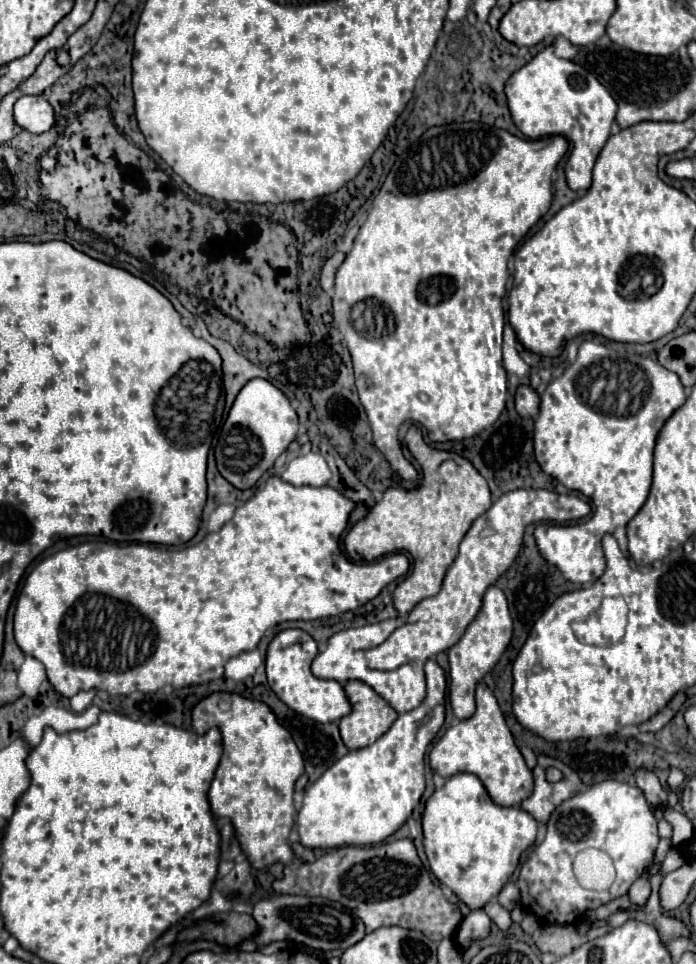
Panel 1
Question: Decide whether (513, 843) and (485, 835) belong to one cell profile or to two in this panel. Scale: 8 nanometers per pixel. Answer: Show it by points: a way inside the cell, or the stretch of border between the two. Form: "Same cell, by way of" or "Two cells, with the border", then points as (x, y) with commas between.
Same cell, by way of (512, 843), (497, 835)

